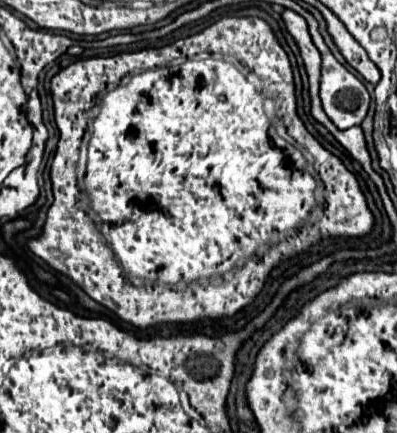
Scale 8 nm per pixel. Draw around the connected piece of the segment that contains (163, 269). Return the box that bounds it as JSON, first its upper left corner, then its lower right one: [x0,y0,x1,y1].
[28,16,374,328]

